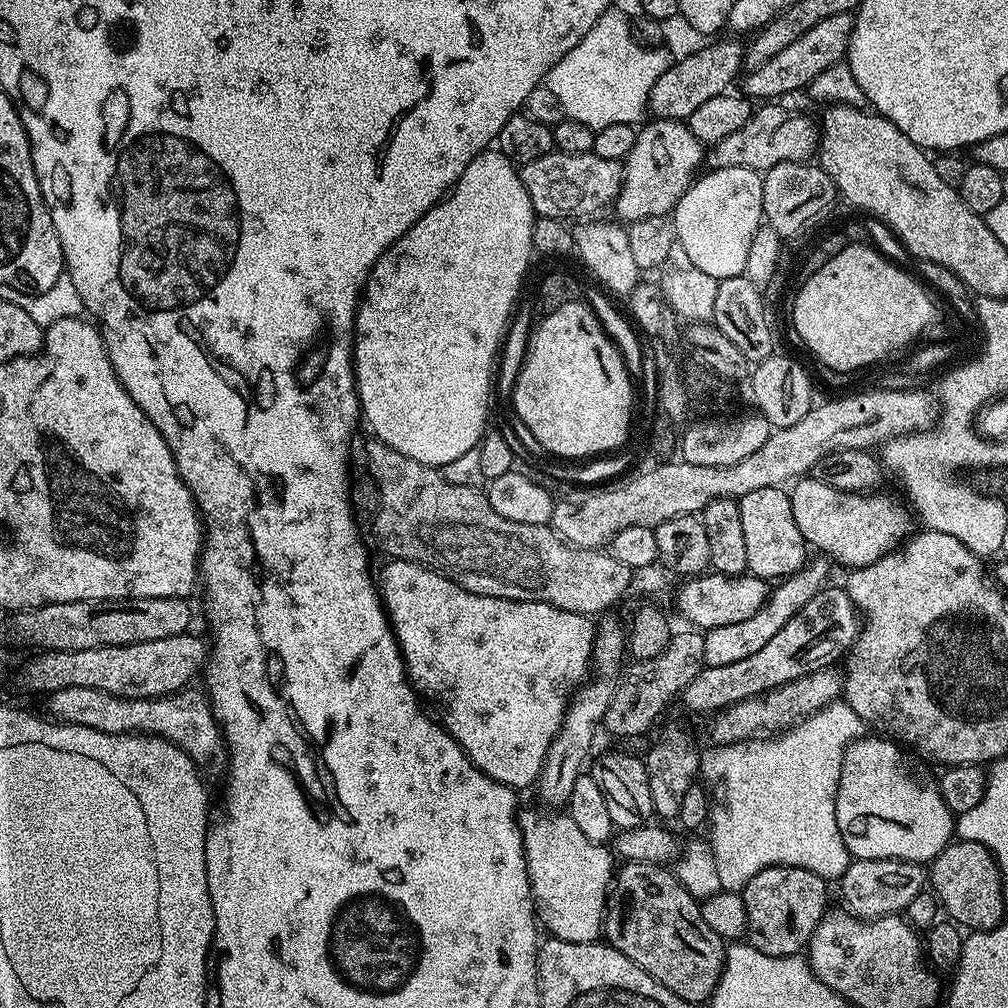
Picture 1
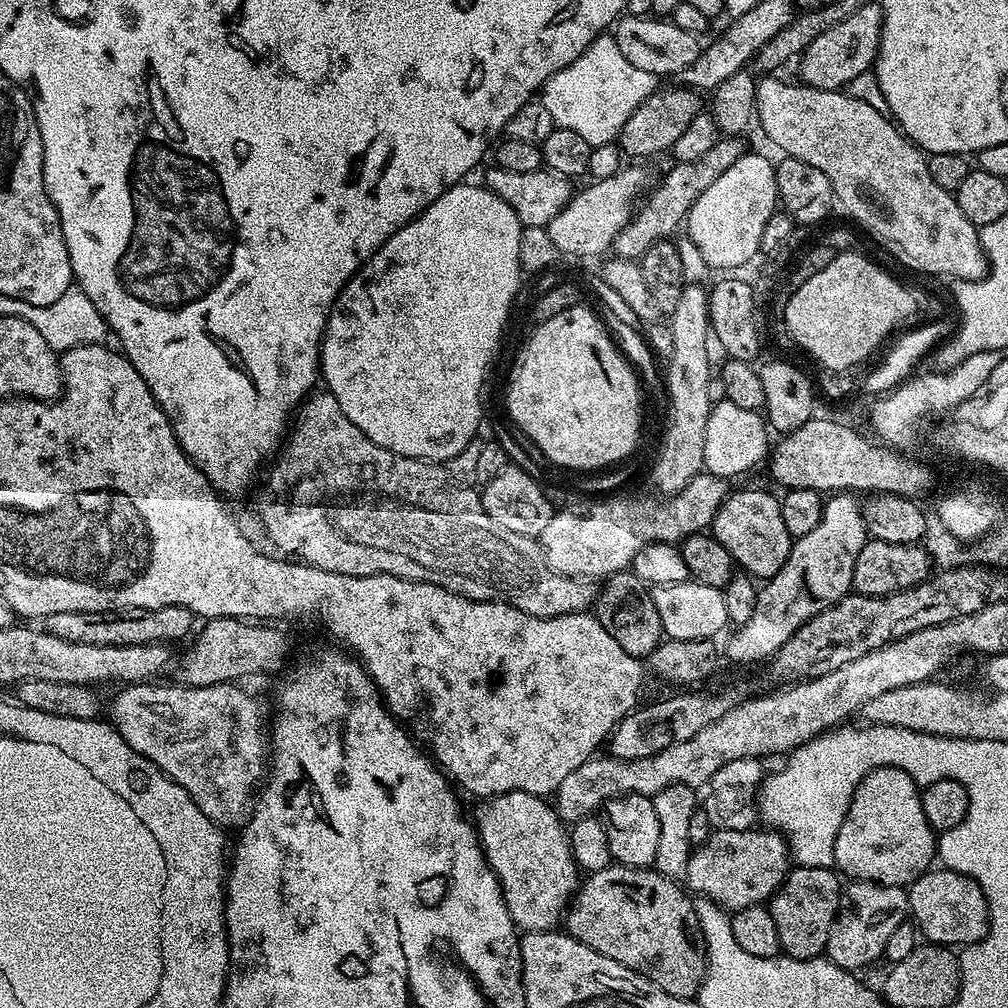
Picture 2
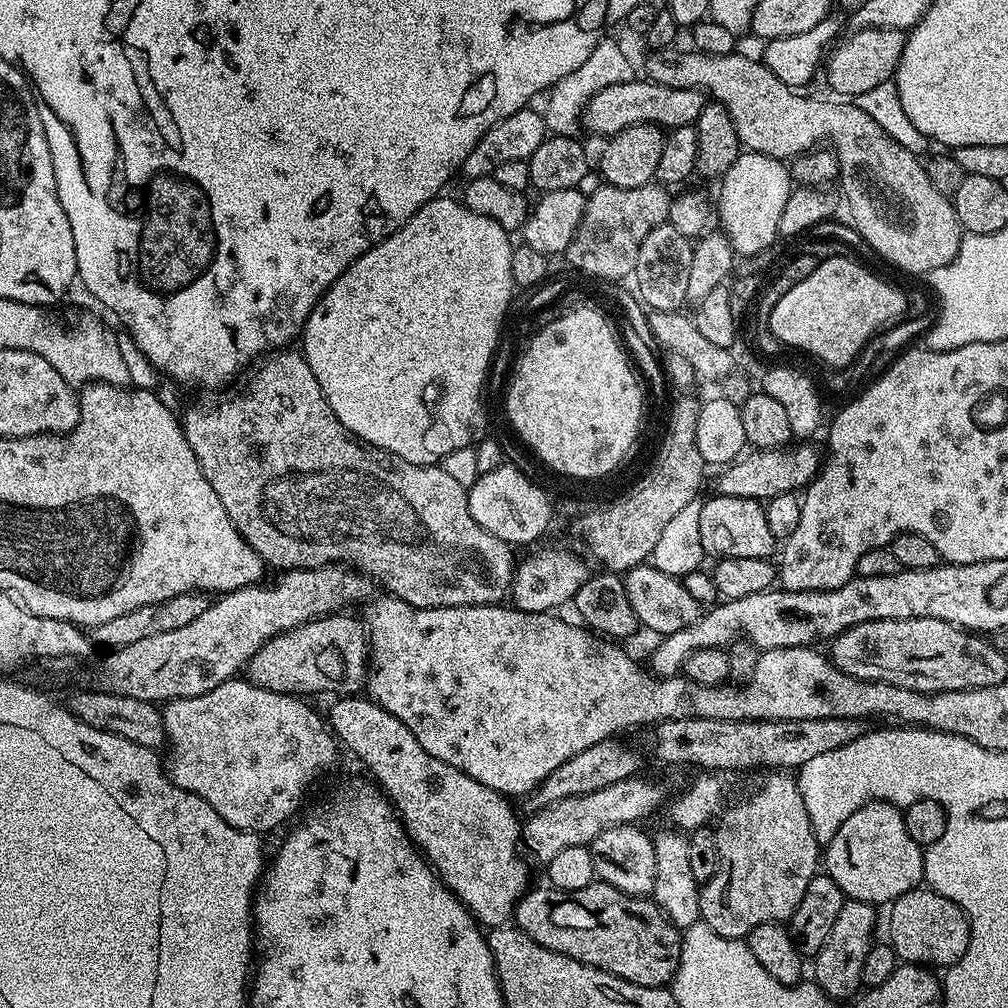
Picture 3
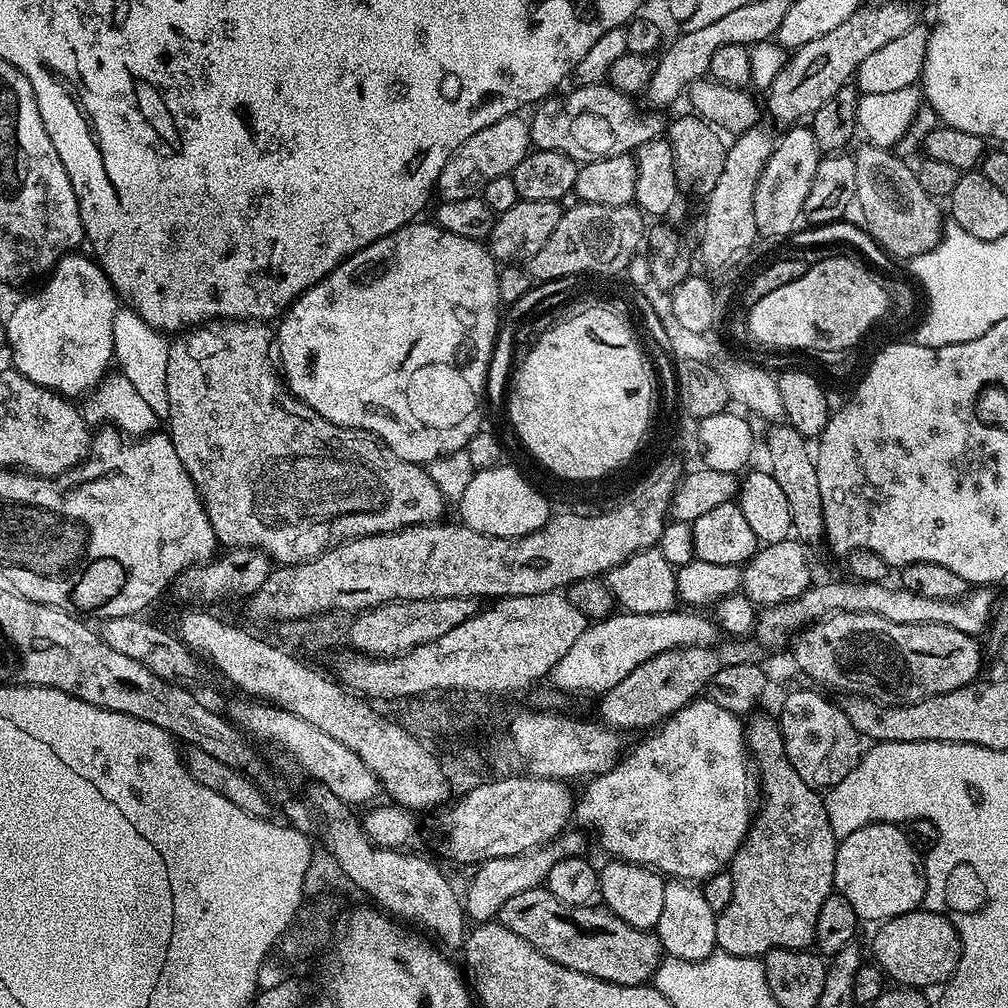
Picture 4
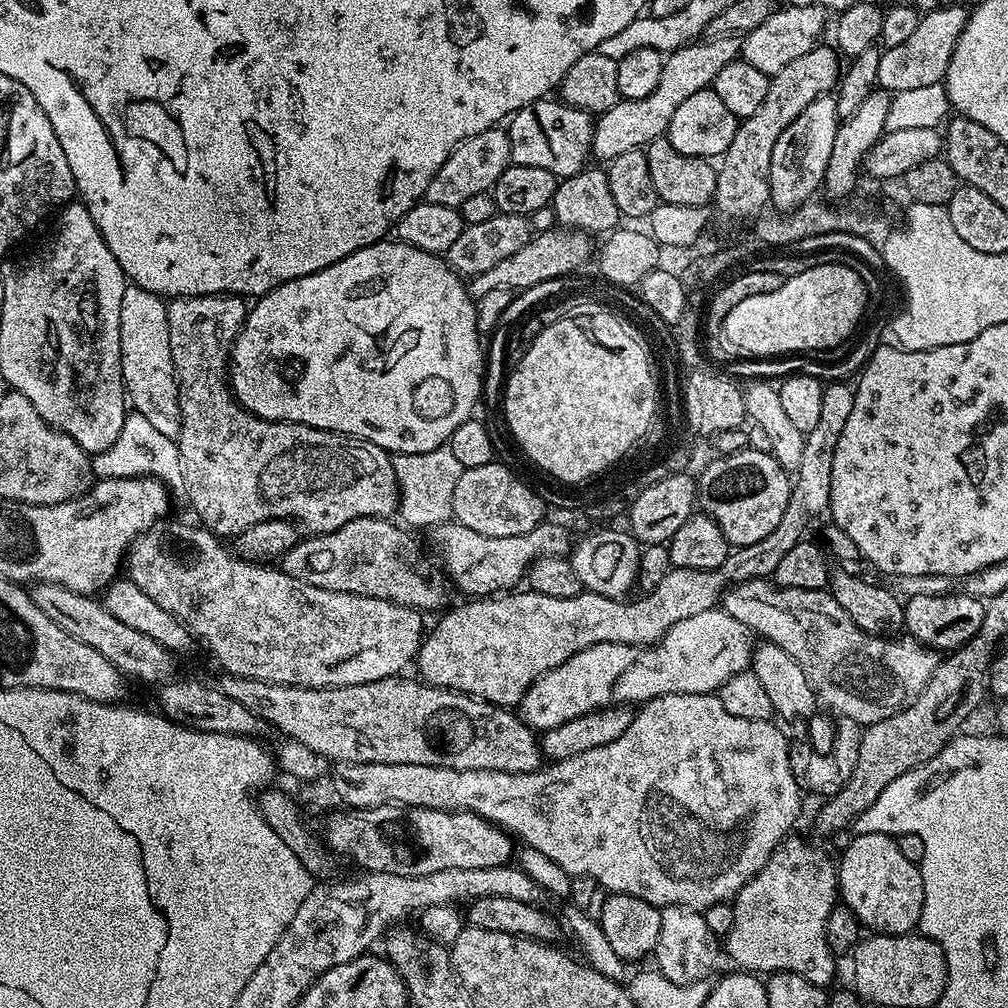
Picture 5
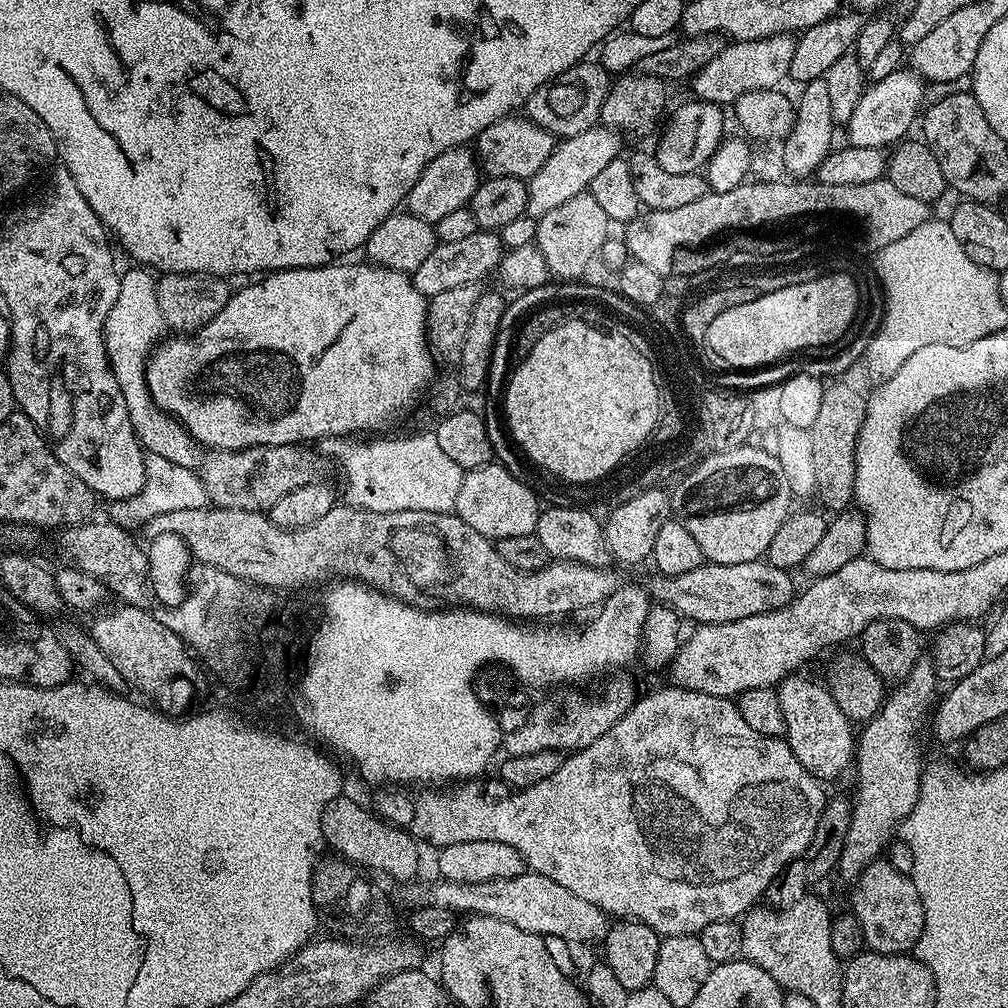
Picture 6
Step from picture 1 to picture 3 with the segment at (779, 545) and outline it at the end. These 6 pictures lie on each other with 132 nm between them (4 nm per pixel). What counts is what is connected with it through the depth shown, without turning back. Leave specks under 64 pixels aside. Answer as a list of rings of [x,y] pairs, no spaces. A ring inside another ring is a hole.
[[[712,494],[703,503],[699,529],[702,546],[709,557],[768,558],[772,551],[777,551],[778,542],[770,534],[770,522],[766,522],[765,505],[761,501]]]

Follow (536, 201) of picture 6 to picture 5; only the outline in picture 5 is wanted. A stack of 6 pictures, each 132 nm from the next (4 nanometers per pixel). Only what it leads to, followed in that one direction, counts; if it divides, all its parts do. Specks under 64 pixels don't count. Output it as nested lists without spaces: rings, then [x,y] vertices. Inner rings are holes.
[[[715,36],[693,41],[665,57],[657,89],[646,98],[619,100],[610,110],[595,117],[592,130],[592,156],[600,162],[613,160],[618,154],[647,147],[654,138],[665,135],[674,112],[692,94],[711,87],[718,71],[739,57],[741,39],[737,36]]]

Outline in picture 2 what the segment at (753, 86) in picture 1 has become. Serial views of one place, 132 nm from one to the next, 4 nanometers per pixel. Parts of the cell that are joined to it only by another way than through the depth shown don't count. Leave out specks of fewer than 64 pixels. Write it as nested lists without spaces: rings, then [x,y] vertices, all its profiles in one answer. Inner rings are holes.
[[[866,2],[857,12],[850,14],[850,18],[842,18],[838,26],[830,26],[826,34],[814,38],[814,42],[810,42],[810,46],[806,46],[804,53],[799,56],[799,79],[809,88],[831,92],[847,89],[852,78],[869,71],[875,65],[883,17],[879,3]]]

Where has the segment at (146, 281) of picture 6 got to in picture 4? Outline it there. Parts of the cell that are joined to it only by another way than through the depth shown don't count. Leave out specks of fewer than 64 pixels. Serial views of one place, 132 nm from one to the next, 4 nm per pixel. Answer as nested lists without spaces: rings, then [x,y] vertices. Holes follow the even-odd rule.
[[[127,306],[117,307],[112,329],[114,330],[112,354],[115,367],[123,376],[130,378],[135,392],[146,401],[150,410],[154,410],[156,417],[167,417],[166,358],[168,357],[168,340],[165,333],[150,326],[150,322],[143,320],[137,312]]]

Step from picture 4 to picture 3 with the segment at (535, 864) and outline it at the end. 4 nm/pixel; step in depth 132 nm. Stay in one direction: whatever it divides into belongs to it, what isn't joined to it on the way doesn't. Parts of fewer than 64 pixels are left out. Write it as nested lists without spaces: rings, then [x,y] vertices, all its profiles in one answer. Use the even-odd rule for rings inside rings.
[[[637,774],[622,782],[614,782],[614,786],[602,786],[602,790],[594,790],[590,794],[571,796],[559,800],[557,804],[541,807],[541,812],[533,814],[522,828],[522,844],[527,855],[540,862],[554,858],[554,854],[566,850],[570,846],[591,845],[602,830],[613,828],[616,824],[640,824],[647,816],[660,808],[664,800],[664,792],[652,780],[643,780]]]

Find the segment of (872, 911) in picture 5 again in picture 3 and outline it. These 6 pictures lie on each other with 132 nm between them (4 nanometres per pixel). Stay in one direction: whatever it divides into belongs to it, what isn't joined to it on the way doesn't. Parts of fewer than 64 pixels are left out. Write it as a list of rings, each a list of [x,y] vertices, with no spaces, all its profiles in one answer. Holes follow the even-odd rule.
[[[873,800],[864,804],[842,826],[822,852],[822,868],[850,900],[873,906],[891,905],[912,888],[921,887],[924,880],[924,854],[921,845],[910,838],[904,813],[895,804]]]

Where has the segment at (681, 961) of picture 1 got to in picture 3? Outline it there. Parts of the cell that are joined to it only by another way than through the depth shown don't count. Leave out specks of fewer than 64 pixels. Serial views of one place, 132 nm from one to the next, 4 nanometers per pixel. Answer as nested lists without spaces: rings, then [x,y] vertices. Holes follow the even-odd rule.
[[[593,882],[573,892],[543,887],[533,887],[524,893],[516,903],[514,917],[515,927],[538,942],[538,946],[546,946],[546,950],[581,960],[638,986],[671,985],[680,965],[682,932],[665,918],[655,899],[631,896],[603,882]]]

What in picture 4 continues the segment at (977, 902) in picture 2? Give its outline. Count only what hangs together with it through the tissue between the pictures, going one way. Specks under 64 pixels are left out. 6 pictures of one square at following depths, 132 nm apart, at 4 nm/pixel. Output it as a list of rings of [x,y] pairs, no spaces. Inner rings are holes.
[[[917,910],[907,912],[901,916],[895,916],[883,921],[876,932],[876,941],[872,948],[876,951],[875,963],[884,970],[884,975],[889,981],[905,988],[915,988],[928,990],[931,984],[943,985],[954,974],[954,970],[960,961],[960,935],[956,933],[956,928],[948,921],[947,915],[943,912],[930,912],[927,910]]]

